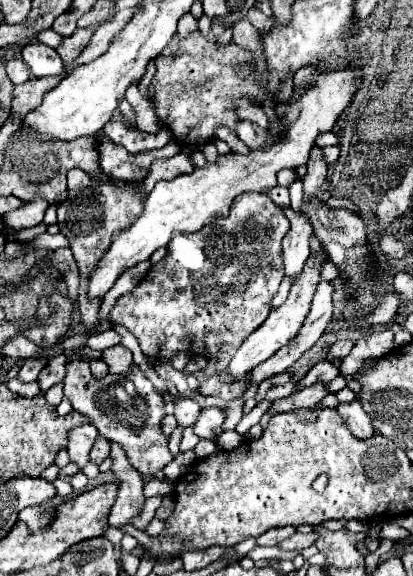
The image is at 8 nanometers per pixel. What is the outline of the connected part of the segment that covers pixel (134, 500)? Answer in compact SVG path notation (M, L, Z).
M112 443L112 451L110 451L110 457L112 457L112 471L118 475L118 481L120 481L120 489L118 489L118 497L116 497L116 503L110 511L110 517L108 517L108 525L110 527L124 527L128 525L130 519L138 517L142 513L142 507L144 507L144 481L142 481L142 475L128 463L124 451L120 449L120 445Z

